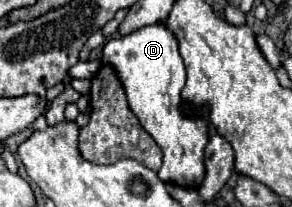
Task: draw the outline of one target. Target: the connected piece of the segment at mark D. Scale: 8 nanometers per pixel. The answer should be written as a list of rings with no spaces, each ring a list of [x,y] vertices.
[[[153,24],[129,36],[113,38],[103,48],[103,64],[115,70],[125,88],[131,112],[163,150],[163,166],[157,172],[159,178],[183,188],[199,186],[205,176],[203,148],[209,140],[209,124],[205,114],[199,112],[195,116],[185,116],[181,110],[185,70],[175,36],[163,24]]]

